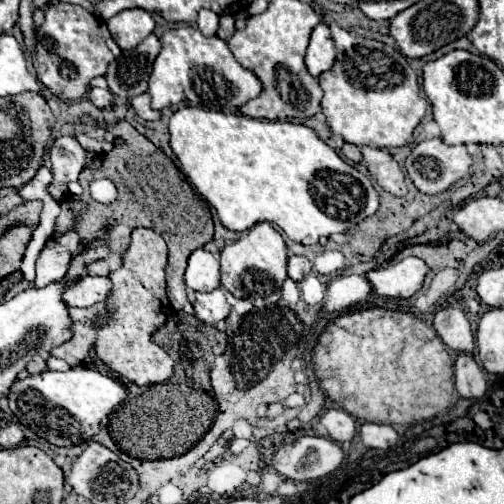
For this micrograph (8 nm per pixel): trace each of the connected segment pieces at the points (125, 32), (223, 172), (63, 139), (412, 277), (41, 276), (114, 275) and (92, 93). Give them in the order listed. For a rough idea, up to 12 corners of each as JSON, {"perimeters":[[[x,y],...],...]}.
{"perimeters":[[[131,8],[105,22],[117,46],[131,50],[155,28],[147,10]],[[185,106],[181,172],[221,224],[299,244],[375,214],[369,180],[293,122]],[[59,136],[49,154],[57,202],[71,196],[65,184],[85,168],[87,150],[75,136]],[[409,256],[367,272],[381,296],[411,298],[429,266]],[[73,230],[47,242],[37,260],[33,286],[65,278],[79,248]],[[131,232],[105,302],[69,308],[71,338],[49,354],[89,350],[137,386],[173,376],[151,340],[169,318],[168,247]],[[91,88],[89,100],[97,108],[113,104],[113,94],[103,88]]]}

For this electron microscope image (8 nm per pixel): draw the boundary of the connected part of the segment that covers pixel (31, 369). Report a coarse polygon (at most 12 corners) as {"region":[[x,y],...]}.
{"region":[[35,354],[29,364],[29,374],[41,374],[47,370],[45,358]]}

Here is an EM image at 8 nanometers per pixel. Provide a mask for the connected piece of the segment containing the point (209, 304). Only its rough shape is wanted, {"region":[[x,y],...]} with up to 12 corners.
{"region":[[219,288],[195,294],[193,314],[203,324],[225,320],[231,306]]}

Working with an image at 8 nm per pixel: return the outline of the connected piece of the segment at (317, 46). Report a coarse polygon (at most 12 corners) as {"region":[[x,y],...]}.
{"region":[[317,24],[305,54],[311,76],[331,70],[335,44],[327,24]]}

